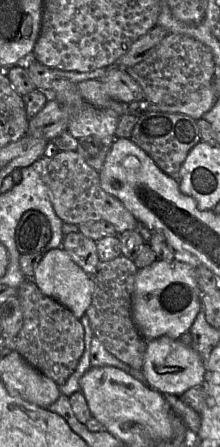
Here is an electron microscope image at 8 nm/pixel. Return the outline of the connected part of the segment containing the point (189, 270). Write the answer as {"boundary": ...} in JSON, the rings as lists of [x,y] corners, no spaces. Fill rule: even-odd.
{"boundary":[[[157,259],[150,266],[138,269],[135,276],[133,320],[147,342],[162,336],[178,339],[189,333],[201,309],[201,295],[195,267],[176,259]]]}

